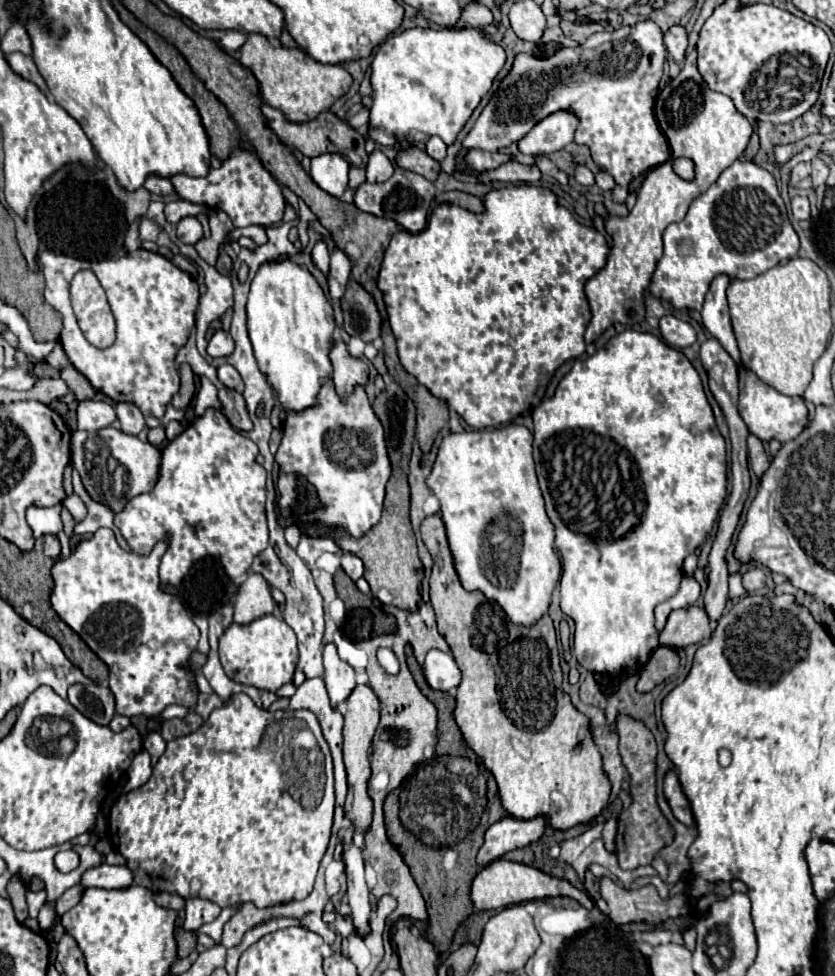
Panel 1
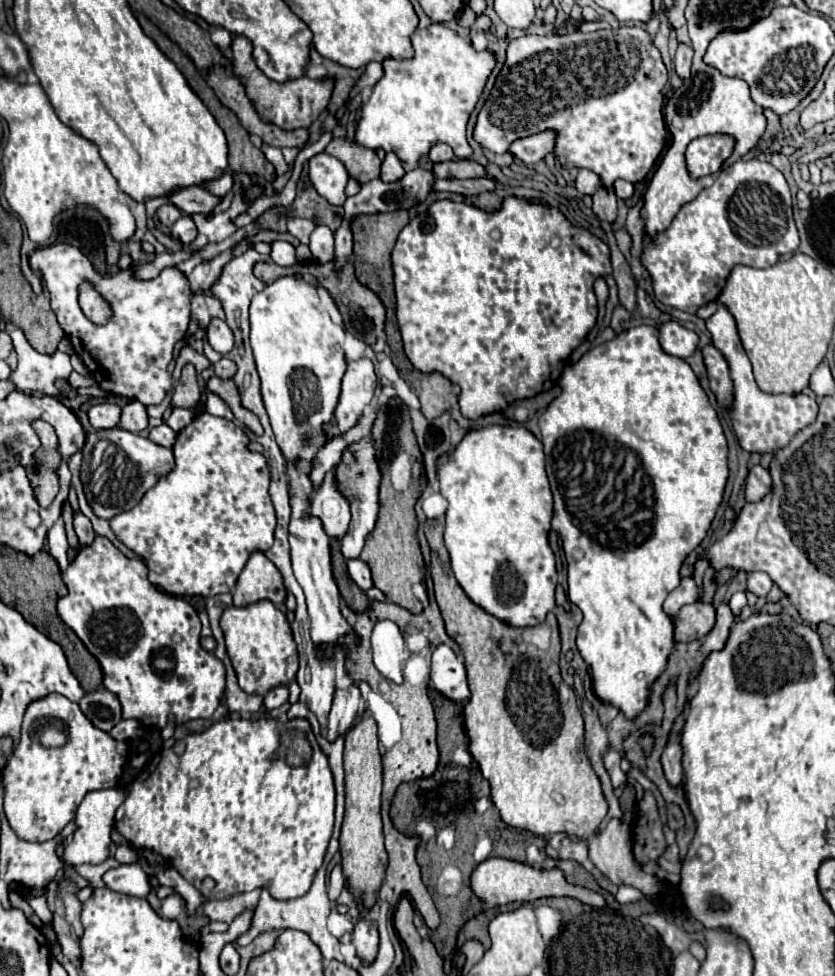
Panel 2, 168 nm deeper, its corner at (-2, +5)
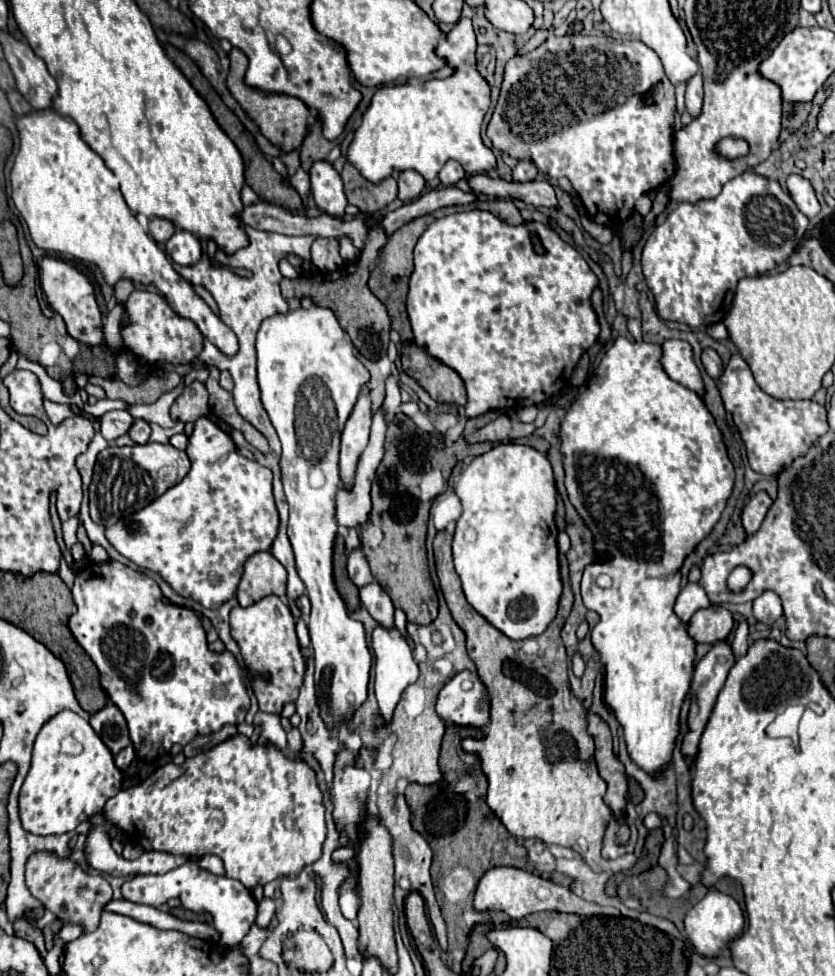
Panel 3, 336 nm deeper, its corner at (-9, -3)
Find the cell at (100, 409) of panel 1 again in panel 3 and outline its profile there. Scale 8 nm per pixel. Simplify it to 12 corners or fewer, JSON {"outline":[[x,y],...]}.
{"outline":[[127,411],[103,415],[101,433],[107,441],[125,435],[133,425]]}

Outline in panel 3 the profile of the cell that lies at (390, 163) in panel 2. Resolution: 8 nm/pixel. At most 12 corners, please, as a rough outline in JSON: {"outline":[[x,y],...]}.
{"outline":[[403,171],[399,199],[417,199],[427,181],[417,171]]}

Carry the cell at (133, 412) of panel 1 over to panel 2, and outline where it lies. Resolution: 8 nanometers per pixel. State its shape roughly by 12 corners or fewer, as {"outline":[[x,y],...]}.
{"outline":[[140,401],[122,407],[120,427],[140,433],[148,427],[148,413]]}

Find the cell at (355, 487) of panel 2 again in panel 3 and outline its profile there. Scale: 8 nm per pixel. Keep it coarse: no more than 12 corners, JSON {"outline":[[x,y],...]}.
{"outline":[[361,549],[349,555],[349,579],[357,587],[373,583]]}

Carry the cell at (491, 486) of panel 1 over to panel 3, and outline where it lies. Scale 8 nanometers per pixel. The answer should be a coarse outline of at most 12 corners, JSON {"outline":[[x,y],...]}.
{"outline":[[501,443],[455,485],[467,601],[509,639],[561,597],[555,479]]}

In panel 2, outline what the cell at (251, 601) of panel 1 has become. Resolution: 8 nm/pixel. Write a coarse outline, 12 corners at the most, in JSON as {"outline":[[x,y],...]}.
{"outline":[[252,553],[232,591],[234,607],[284,603],[280,571]]}

